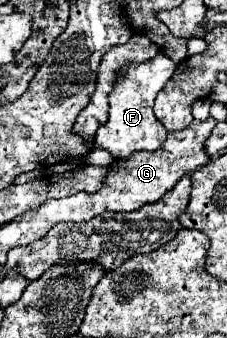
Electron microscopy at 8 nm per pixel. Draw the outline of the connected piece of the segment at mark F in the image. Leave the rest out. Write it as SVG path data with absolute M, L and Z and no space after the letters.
M159 53L155 59L131 65L123 73L119 73L113 93L109 95L109 121L105 123L105 127L99 127L95 135L95 147L107 149L115 159L127 159L131 153L141 149L157 151L165 143L167 129L153 115L153 101L157 93L165 87L165 83L171 79L173 71L175 63L165 53Z

